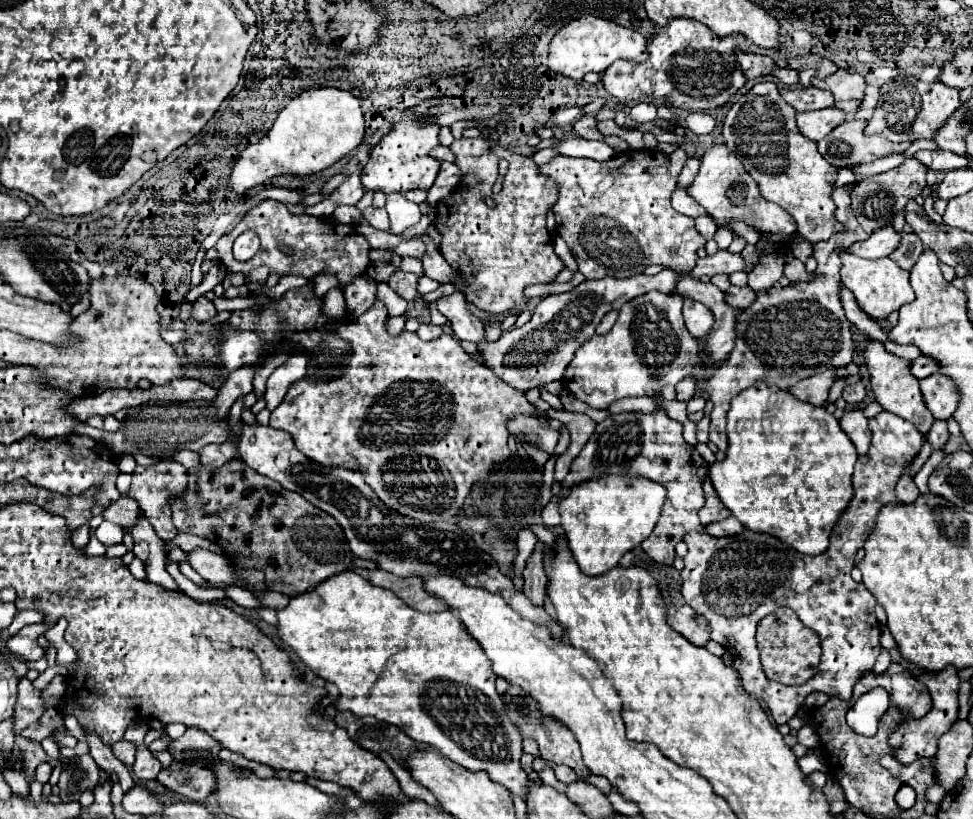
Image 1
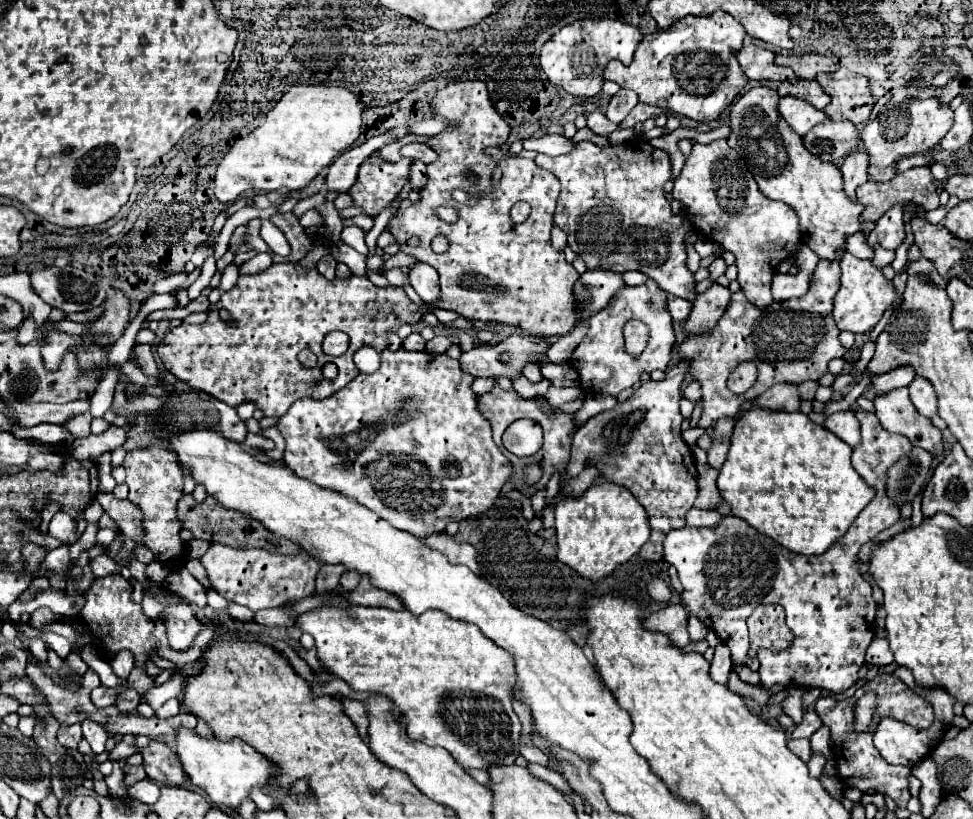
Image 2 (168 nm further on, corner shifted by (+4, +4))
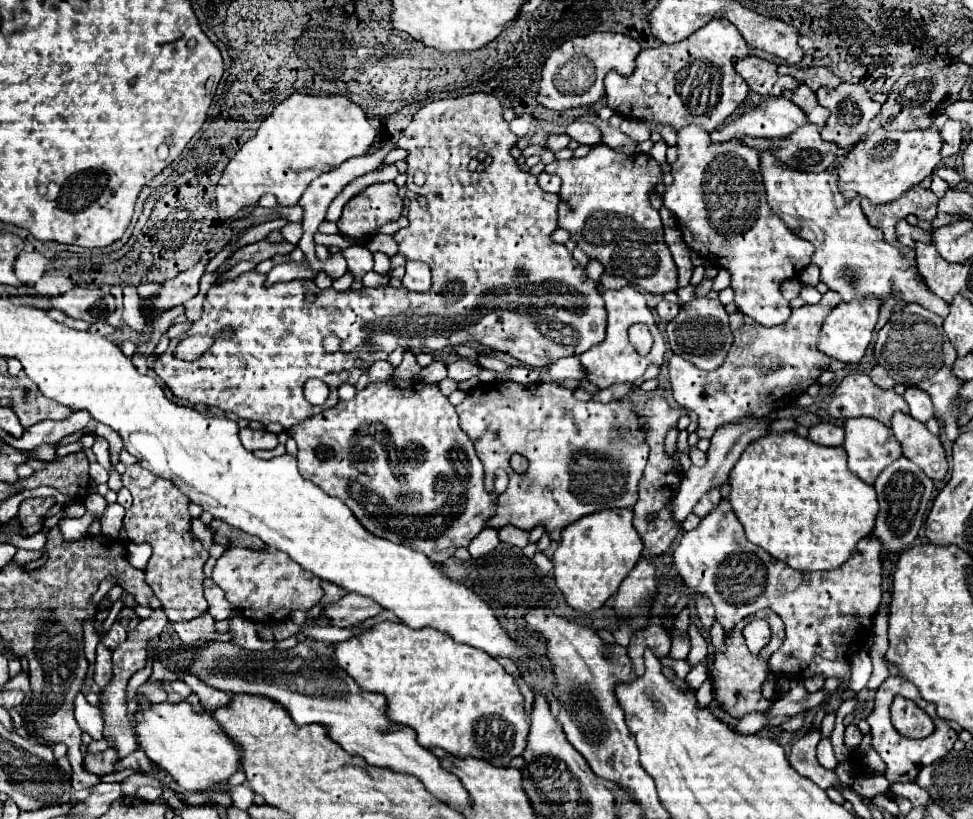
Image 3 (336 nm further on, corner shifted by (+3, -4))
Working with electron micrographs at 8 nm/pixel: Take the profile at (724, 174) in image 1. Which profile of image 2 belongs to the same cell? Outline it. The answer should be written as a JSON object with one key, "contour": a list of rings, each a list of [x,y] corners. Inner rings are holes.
{"contour":[[[726,139],[712,141],[708,145],[694,143],[692,153],[686,157],[686,163],[682,167],[682,173],[678,179],[674,179],[674,189],[672,189],[672,199],[680,201],[686,207],[690,223],[704,233],[710,241],[718,243],[722,249],[732,251],[736,257],[736,267],[738,267],[738,283],[742,287],[742,293],[746,299],[756,305],[758,309],[766,309],[776,299],[772,297],[772,277],[778,269],[778,265],[784,259],[792,259],[796,247],[800,245],[800,227],[798,227],[798,217],[788,205],[780,201],[770,201],[758,191],[758,185],[748,171],[748,165],[744,159],[726,143]]]}

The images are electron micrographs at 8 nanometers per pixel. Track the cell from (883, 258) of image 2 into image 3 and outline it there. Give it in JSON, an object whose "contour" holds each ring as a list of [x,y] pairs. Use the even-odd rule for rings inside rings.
{"contour":[[[759,151],[759,161],[767,203],[791,231],[813,243],[813,263],[821,269],[821,281],[829,289],[837,291],[843,301],[869,293],[881,297],[883,301],[889,295],[895,295],[897,299],[905,299],[909,303],[915,301],[941,317],[949,315],[949,303],[929,293],[917,281],[915,263],[905,259],[899,249],[883,239],[879,229],[869,225],[859,207],[861,197],[853,197],[853,201],[845,201],[845,197],[841,197],[837,175],[829,171],[799,173],[797,169],[785,169],[785,165],[777,165],[777,153]]]}

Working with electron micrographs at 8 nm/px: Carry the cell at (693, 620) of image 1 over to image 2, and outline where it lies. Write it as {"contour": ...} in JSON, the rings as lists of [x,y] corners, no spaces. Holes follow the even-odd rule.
{"contour":[[[666,605],[664,609],[650,613],[644,619],[644,629],[666,635],[670,645],[676,645],[682,649],[688,643],[686,623],[688,623],[688,613],[682,605]]]}

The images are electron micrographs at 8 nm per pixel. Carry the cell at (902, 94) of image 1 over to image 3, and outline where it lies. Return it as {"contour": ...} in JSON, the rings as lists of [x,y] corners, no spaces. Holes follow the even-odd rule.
{"contour":[[[933,125],[929,129],[913,131],[887,131],[879,129],[863,139],[839,165],[839,183],[847,199],[861,195],[873,205],[889,203],[901,197],[903,191],[921,183],[941,163],[941,133]]]}

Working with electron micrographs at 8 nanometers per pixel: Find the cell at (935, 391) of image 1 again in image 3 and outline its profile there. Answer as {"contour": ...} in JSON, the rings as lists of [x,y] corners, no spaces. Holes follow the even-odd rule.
{"contour":[[[907,387],[905,391],[905,401],[909,405],[909,413],[913,419],[927,423],[933,417],[933,405],[931,405],[931,397],[917,387]]]}

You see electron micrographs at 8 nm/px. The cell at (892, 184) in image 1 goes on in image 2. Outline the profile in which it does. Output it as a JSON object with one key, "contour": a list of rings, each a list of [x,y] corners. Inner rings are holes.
{"contour":[[[928,167],[908,169],[882,185],[872,185],[872,181],[868,181],[856,189],[856,199],[866,207],[862,217],[868,221],[878,221],[892,205],[906,199],[914,201],[926,211],[932,211],[940,205],[934,177]]]}

